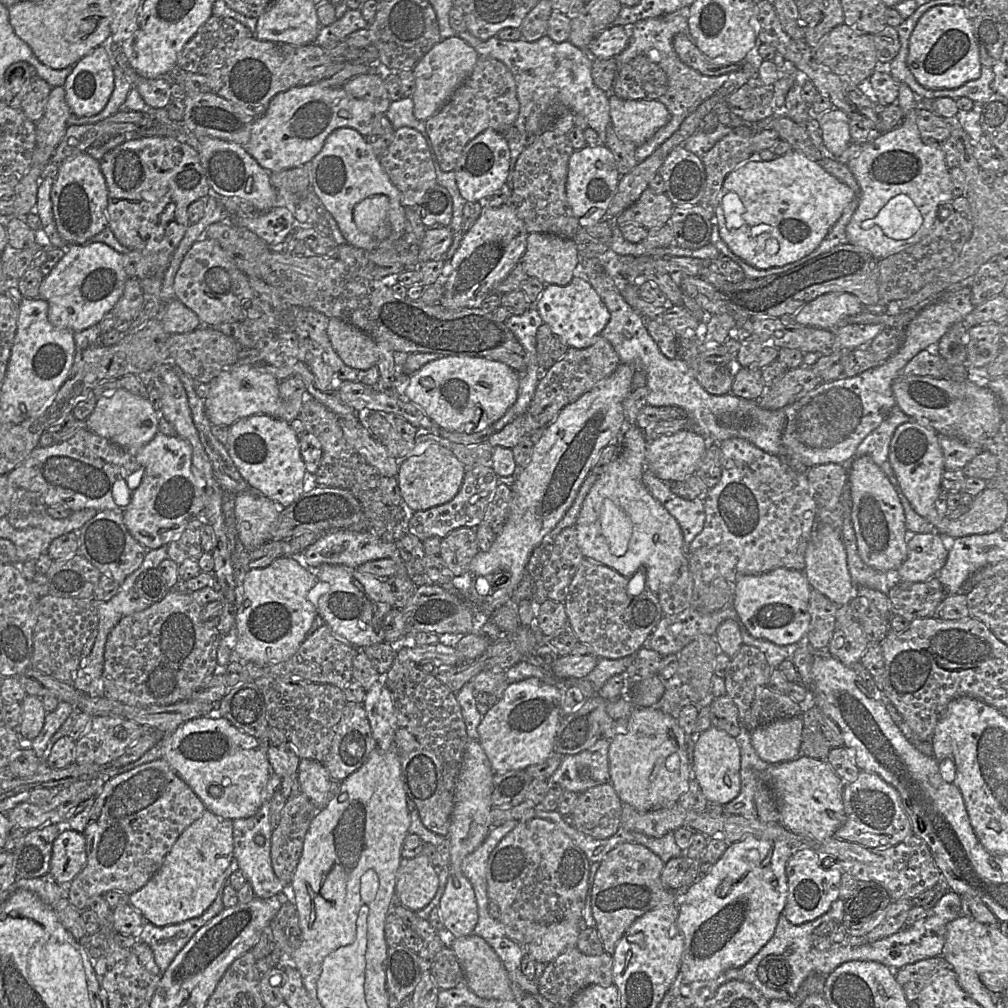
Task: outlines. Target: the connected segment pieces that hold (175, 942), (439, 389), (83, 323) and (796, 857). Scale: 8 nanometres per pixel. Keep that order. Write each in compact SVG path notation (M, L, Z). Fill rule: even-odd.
M233 856L230 865L220 877L220 887L215 900L201 916L164 927L158 927L144 921L139 933L133 935L136 936L137 942L149 945L161 973L166 971L178 952L194 934L224 909L223 891L228 885L230 875L236 870L238 870L238 861Z
M445 356L423 365L410 376L404 397L419 406L423 412L440 428L449 431L473 433L479 432L499 420L515 403L518 397L519 374L505 363L487 358ZM476 408L483 411L475 426L472 418Z
M106 243L69 244L65 255L44 278L38 298L43 298L49 303L48 319L55 328L78 332L99 324L104 315L113 310L123 294L128 277L123 266L123 254Z
M811 848L794 850L786 865L788 895L782 914L794 925L822 916L839 898L842 873L839 864L825 852Z

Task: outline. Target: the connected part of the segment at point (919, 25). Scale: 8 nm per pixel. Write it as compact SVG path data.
M936 5L921 15L909 37L907 66L928 89L957 89L980 77L982 65L972 20L962 5Z

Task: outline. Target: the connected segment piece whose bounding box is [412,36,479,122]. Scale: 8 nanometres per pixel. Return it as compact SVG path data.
M456 36L434 45L412 69L415 78L415 92L412 95L413 113L416 119L425 122L437 113L472 73L478 58L476 50Z

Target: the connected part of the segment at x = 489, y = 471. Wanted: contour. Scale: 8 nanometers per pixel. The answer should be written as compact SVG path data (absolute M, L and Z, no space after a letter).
M478 465L467 468L457 495L443 505L412 513L408 522L408 533L423 542L433 536L442 539L450 532L463 527L475 530L484 518L497 485L497 475L490 466Z

